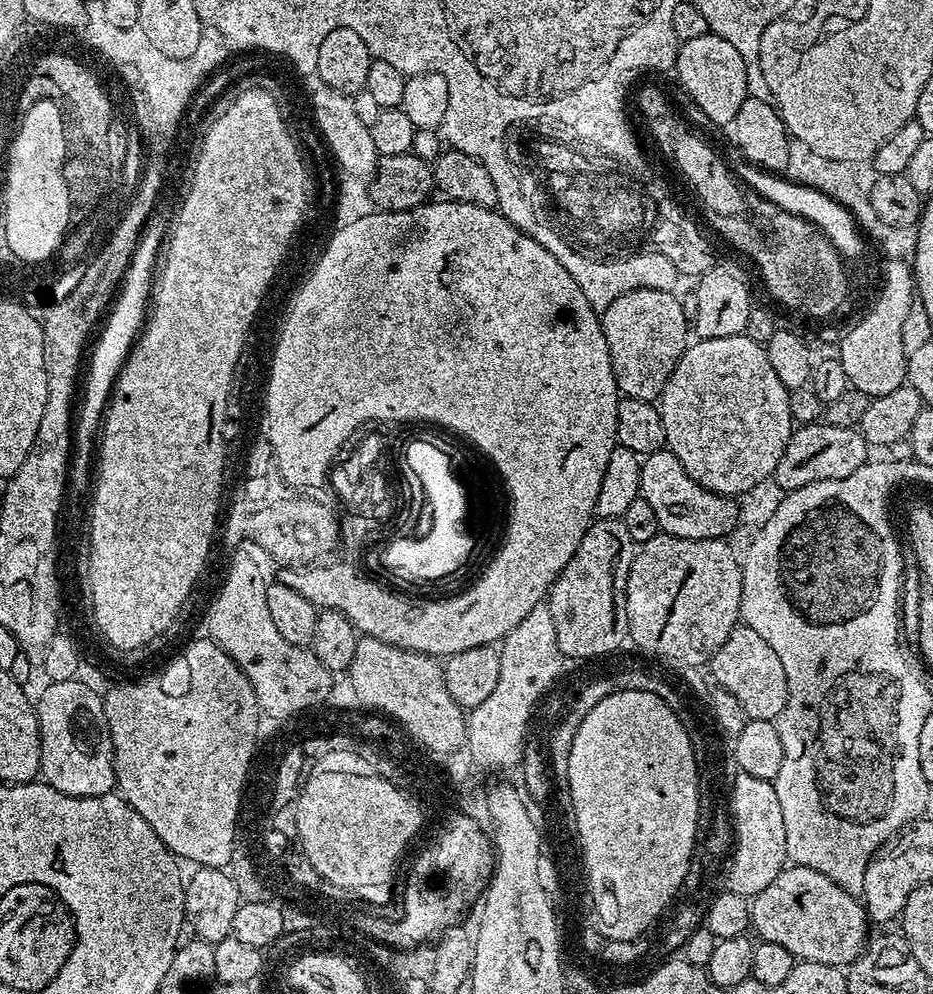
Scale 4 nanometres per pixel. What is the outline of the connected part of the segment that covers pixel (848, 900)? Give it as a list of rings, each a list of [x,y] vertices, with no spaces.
[[[799,866],[785,867],[783,872],[766,886],[757,896],[751,897],[752,910],[751,931],[757,932],[757,937],[766,942],[778,942],[778,946],[790,950],[797,961],[809,960],[810,962],[822,962],[831,966],[847,966],[853,964],[866,947],[866,935],[864,936],[864,924],[866,925],[866,913],[863,903],[853,893],[842,890],[831,880],[826,878],[818,870],[801,868]]]

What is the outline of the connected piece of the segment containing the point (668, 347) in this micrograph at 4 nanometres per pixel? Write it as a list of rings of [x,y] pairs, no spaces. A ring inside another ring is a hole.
[[[639,288],[610,302],[600,316],[616,385],[624,396],[659,401],[666,382],[670,382],[670,374],[674,374],[682,354],[687,350],[690,316],[684,313],[684,304],[676,295],[675,291]]]

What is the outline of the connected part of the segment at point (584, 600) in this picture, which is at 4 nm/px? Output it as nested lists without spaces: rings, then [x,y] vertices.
[[[593,519],[586,534],[582,534],[582,542],[578,542],[578,550],[566,562],[560,571],[560,577],[555,580],[546,593],[546,603],[550,615],[554,618],[554,634],[557,635],[557,646],[560,655],[571,656],[608,656],[623,646],[629,639],[628,616],[614,614],[614,592],[616,588],[626,590],[626,578],[630,574],[630,566],[634,562],[638,548],[632,543],[630,533],[626,530],[623,519],[602,520]]]

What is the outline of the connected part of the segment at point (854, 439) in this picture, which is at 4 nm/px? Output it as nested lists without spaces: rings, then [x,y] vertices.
[[[823,422],[801,424],[786,442],[782,458],[778,458],[774,481],[778,487],[784,488],[780,490],[789,493],[814,482],[846,478],[846,474],[854,474],[858,466],[868,463],[869,447],[857,429],[830,426]]]

